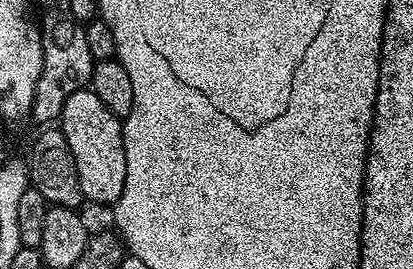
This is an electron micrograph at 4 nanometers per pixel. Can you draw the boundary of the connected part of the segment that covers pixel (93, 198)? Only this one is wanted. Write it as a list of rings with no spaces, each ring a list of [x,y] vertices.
[[[84,89],[65,101],[61,130],[65,141],[69,141],[69,153],[73,153],[73,161],[77,165],[84,200],[88,204],[116,203],[121,197],[121,189],[125,189],[125,145],[121,120],[109,113],[90,89]]]

